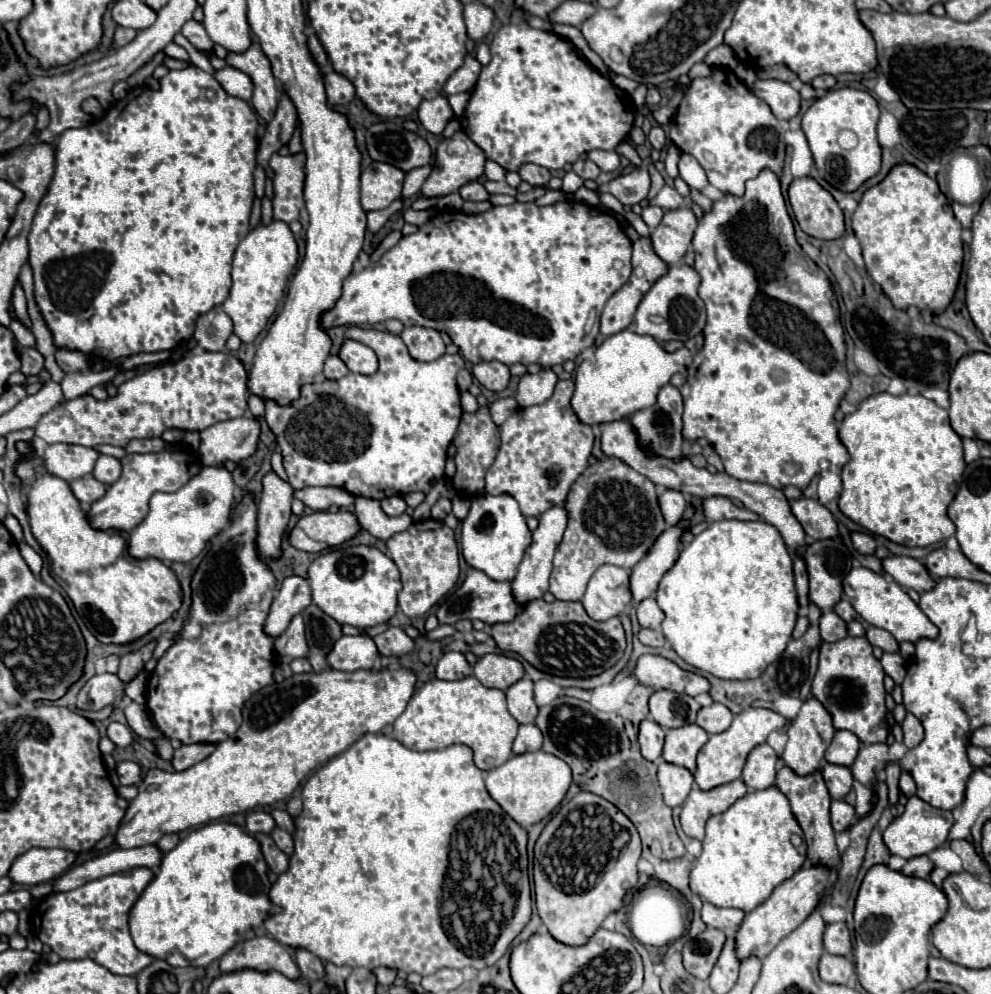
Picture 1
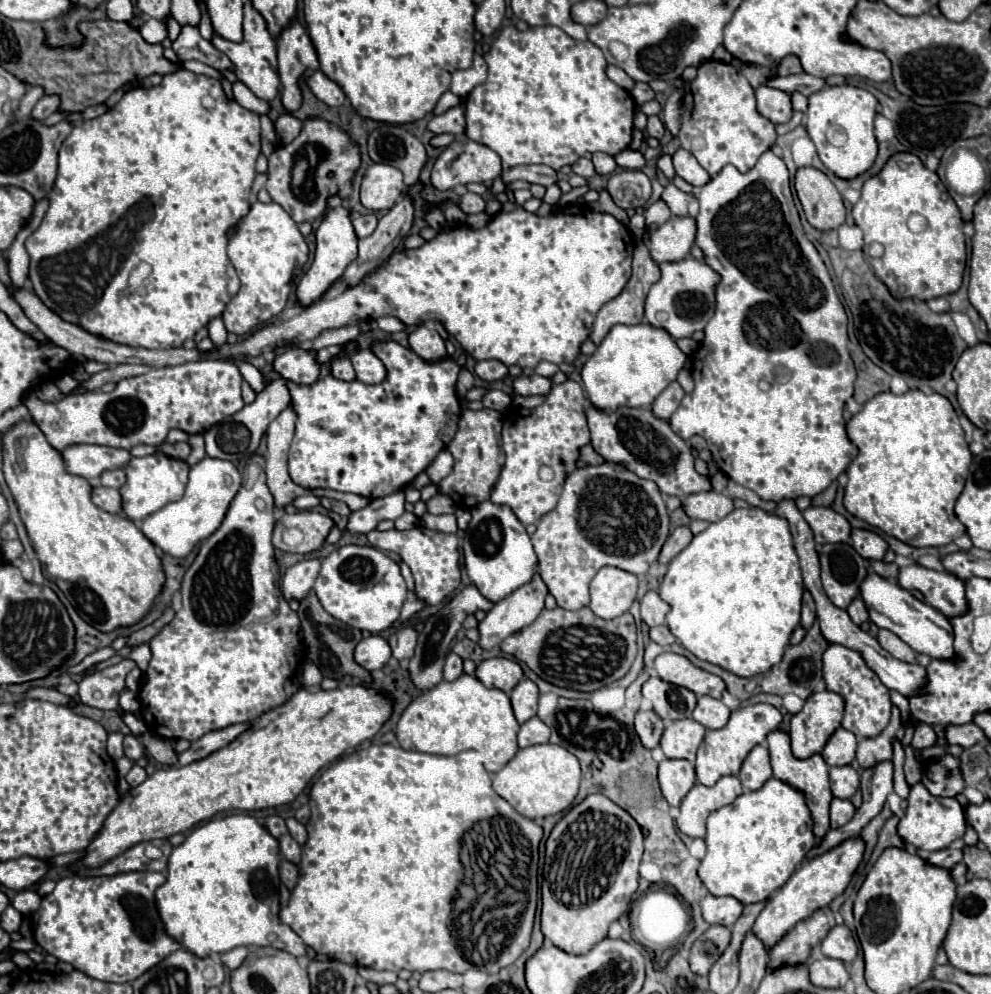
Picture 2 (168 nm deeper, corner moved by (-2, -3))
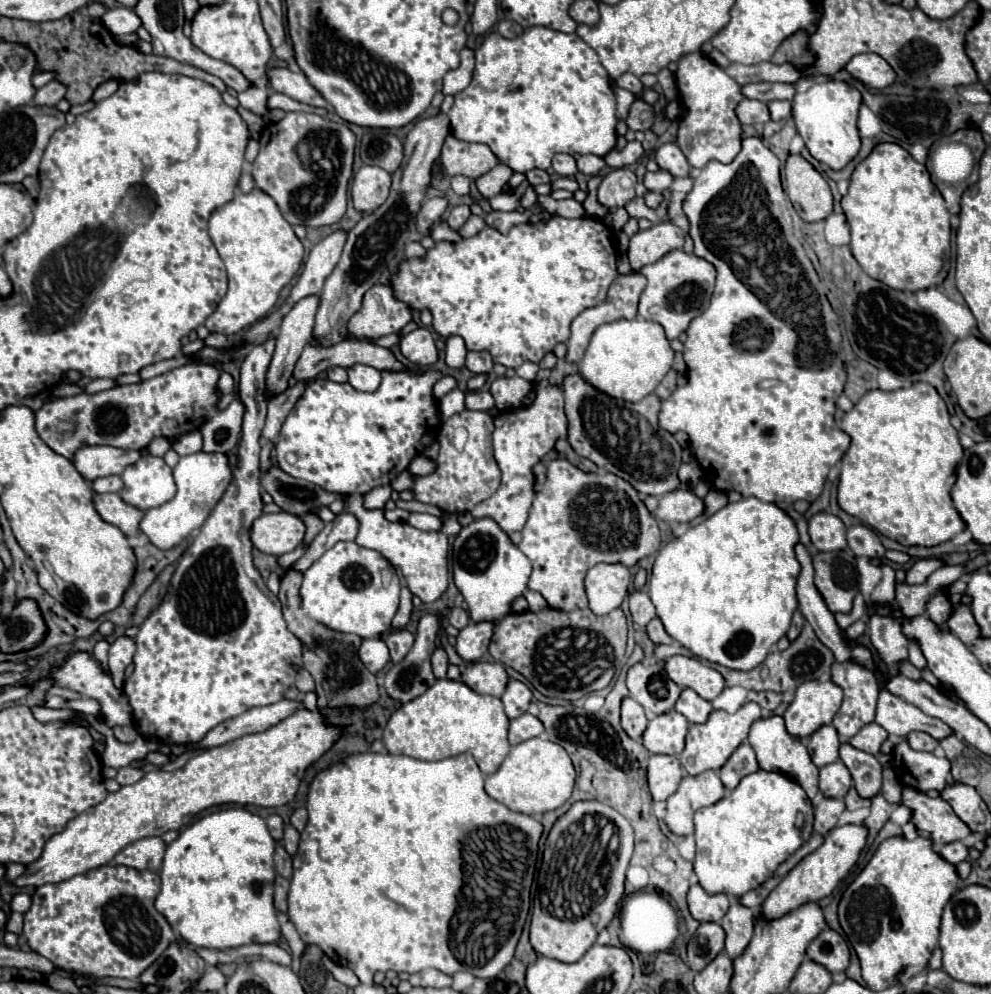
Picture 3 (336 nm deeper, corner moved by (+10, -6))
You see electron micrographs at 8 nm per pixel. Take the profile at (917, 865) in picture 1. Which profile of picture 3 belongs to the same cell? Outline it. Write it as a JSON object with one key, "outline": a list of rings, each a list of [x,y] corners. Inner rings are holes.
{"outline":[[[953,841],[953,843],[941,845],[941,847],[937,847],[937,853],[939,853],[947,863],[953,863],[953,865],[957,865],[959,861],[965,861],[965,859],[967,859],[967,847],[965,847],[961,841]]]}

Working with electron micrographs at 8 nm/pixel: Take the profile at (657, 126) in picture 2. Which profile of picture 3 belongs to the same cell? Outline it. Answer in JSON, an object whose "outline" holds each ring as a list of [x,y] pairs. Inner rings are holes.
{"outline":[[[639,97],[637,101],[631,105],[631,113],[627,117],[627,125],[631,131],[647,131],[651,125],[653,125],[653,119],[655,119],[655,113],[653,113],[653,107],[643,103]]]}

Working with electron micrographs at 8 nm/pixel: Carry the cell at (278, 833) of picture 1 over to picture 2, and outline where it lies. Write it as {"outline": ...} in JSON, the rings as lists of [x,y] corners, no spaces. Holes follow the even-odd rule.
{"outline":[[[289,834],[281,836],[279,838],[279,844],[281,844],[283,858],[289,860],[289,862],[293,862],[293,864],[299,864],[299,860],[301,860],[301,846]]]}

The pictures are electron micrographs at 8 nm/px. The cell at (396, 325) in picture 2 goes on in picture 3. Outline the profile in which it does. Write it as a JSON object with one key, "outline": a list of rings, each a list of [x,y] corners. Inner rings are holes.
{"outline":[[[375,285],[365,293],[361,309],[351,317],[347,333],[351,339],[377,339],[399,333],[411,317],[411,309],[393,299],[389,285]]]}

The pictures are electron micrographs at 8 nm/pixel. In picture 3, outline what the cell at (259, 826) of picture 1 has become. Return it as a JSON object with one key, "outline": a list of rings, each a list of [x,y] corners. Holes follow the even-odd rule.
{"outline":[[[269,815],[267,817],[267,827],[269,827],[269,833],[275,841],[279,841],[283,837],[283,819],[279,815]]]}

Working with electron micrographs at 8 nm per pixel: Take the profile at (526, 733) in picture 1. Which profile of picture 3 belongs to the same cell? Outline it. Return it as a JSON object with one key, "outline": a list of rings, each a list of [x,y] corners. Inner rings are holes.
{"outline":[[[525,713],[511,721],[511,727],[509,727],[509,743],[511,745],[519,745],[521,741],[527,741],[527,739],[533,739],[539,735],[543,735],[543,725],[537,717]]]}

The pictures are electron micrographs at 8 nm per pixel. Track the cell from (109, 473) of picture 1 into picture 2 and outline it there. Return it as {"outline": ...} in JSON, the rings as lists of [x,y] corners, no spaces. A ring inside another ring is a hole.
{"outline":[[[109,470],[101,474],[101,484],[109,488],[121,488],[125,484],[125,472],[123,470]]]}

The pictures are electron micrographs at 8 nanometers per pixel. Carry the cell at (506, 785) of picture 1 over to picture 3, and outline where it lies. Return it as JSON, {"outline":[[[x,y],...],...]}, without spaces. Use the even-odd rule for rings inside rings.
{"outline":[[[539,737],[515,745],[501,767],[493,775],[485,777],[485,791],[489,797],[507,805],[511,811],[525,815],[543,815],[545,811],[561,807],[571,797],[573,785],[575,769],[565,749],[553,741]]]}

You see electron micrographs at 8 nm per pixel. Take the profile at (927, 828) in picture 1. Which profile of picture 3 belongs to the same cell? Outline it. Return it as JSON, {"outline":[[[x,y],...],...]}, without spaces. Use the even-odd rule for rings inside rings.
{"outline":[[[903,789],[901,803],[911,809],[911,823],[919,833],[927,835],[935,845],[961,841],[971,833],[941,797],[933,799],[917,789]]]}

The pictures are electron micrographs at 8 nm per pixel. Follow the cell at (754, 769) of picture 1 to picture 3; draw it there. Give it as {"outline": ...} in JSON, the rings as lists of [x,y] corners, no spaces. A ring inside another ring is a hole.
{"outline":[[[745,741],[731,757],[729,761],[721,767],[719,777],[723,781],[723,785],[727,789],[735,789],[739,785],[739,781],[751,773],[759,771],[757,759],[755,759],[755,751],[751,749],[751,745]]]}

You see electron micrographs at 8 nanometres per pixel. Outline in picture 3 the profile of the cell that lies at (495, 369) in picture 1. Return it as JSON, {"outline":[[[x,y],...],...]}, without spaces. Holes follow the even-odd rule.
{"outline":[[[469,351],[467,353],[467,363],[465,367],[475,373],[475,375],[481,375],[481,373],[491,373],[493,371],[493,361],[491,361],[491,355],[489,353],[477,353],[477,351]]]}

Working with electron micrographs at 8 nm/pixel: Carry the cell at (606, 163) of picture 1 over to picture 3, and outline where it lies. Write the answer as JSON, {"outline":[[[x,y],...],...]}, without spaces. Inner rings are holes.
{"outline":[[[579,155],[577,157],[577,169],[589,177],[597,175],[603,167],[605,167],[603,157],[597,157],[597,155]]]}

